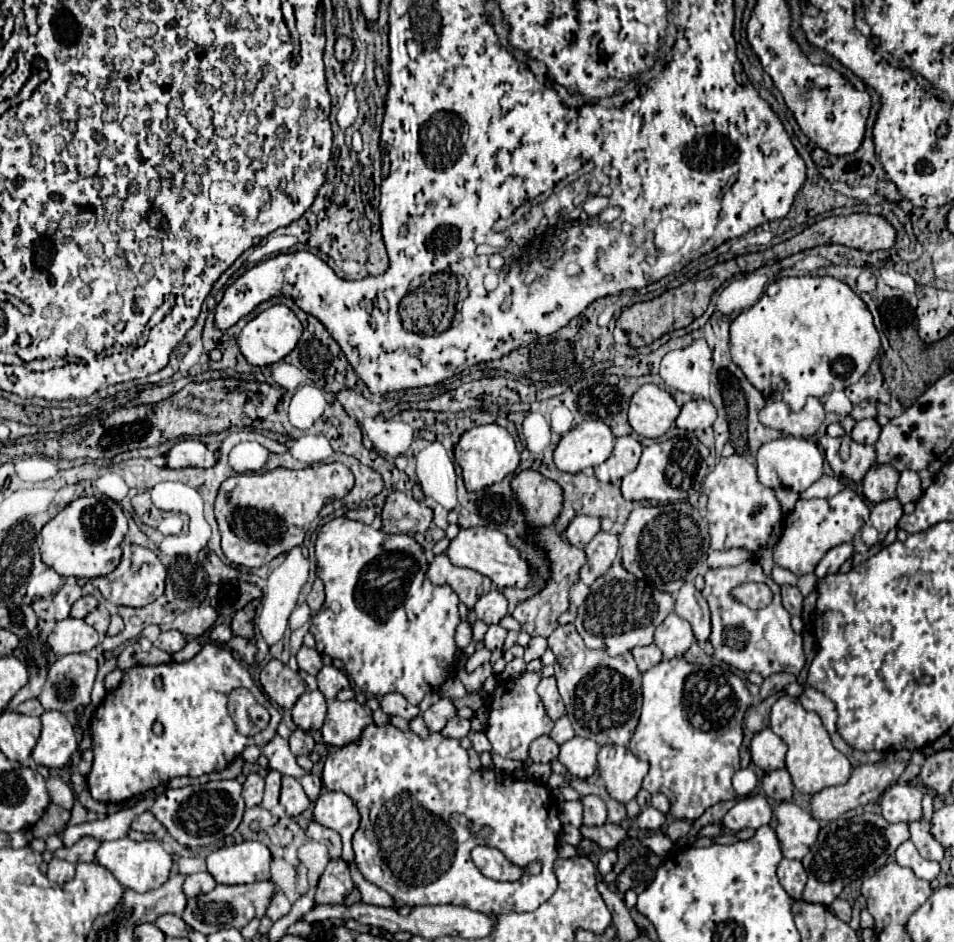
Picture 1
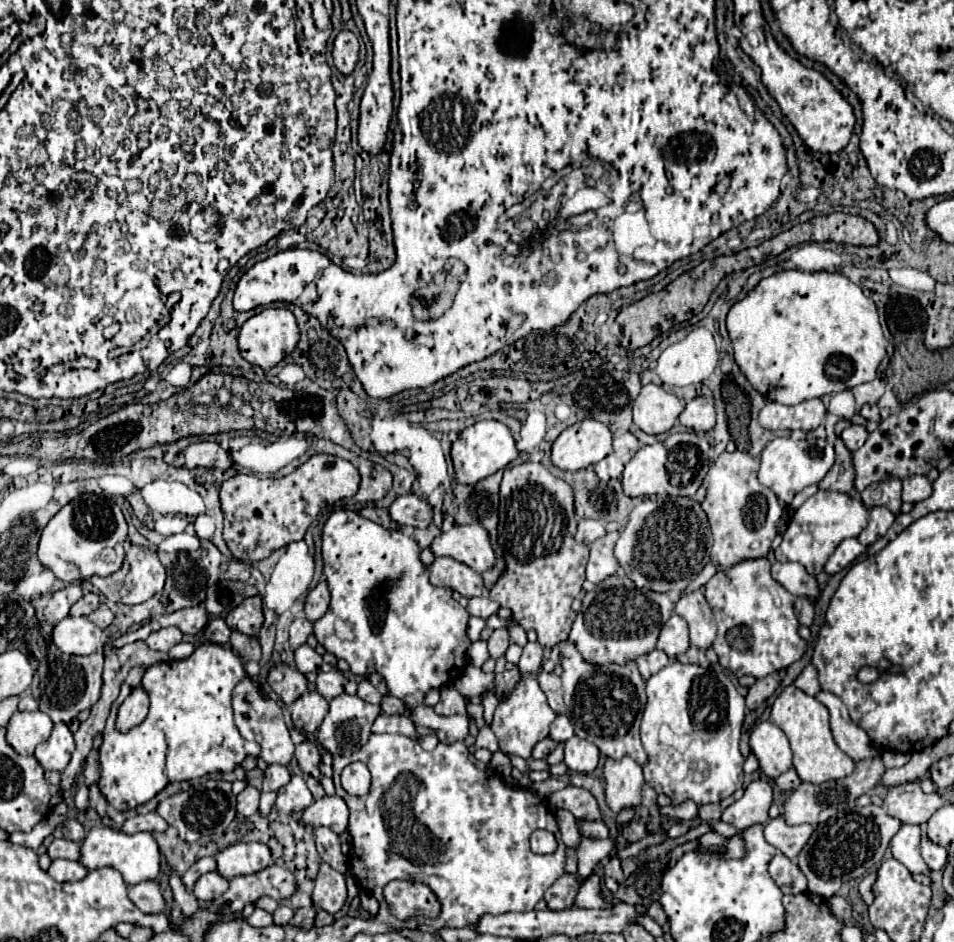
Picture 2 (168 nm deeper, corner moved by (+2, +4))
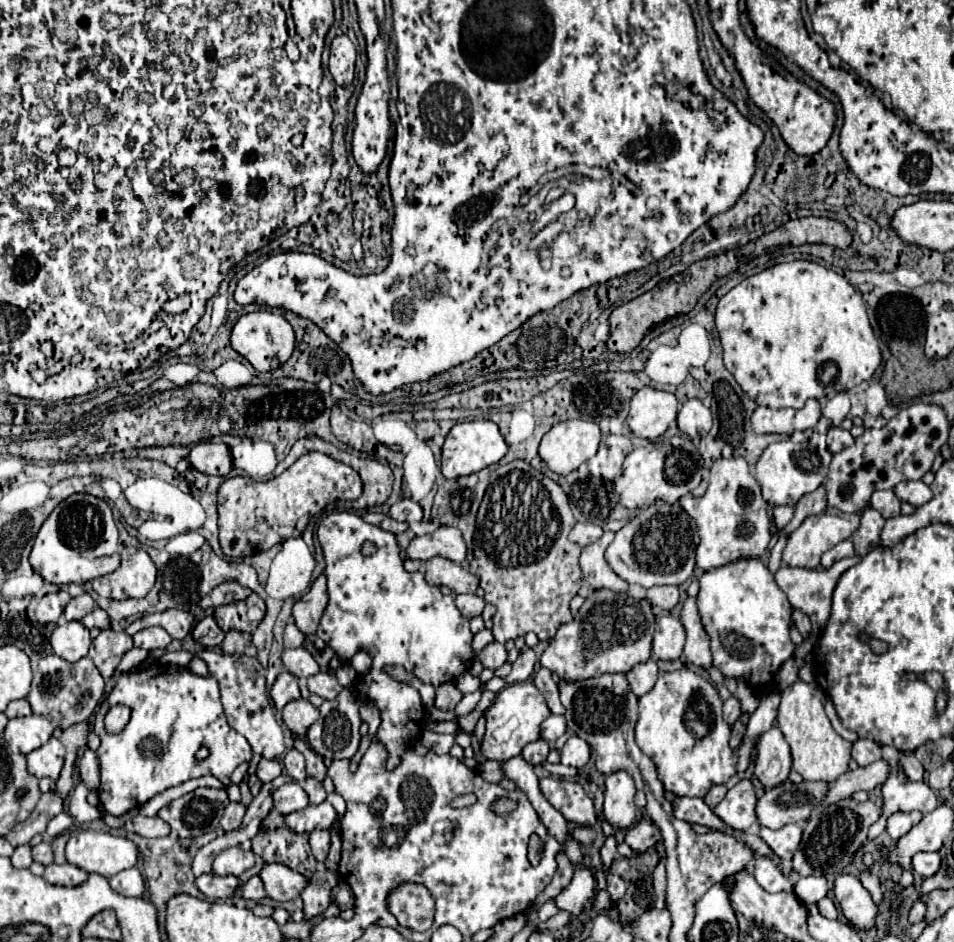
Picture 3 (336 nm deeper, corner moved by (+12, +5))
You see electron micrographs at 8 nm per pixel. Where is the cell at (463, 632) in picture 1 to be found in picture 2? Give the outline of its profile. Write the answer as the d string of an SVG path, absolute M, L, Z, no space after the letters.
M470 618L470 622L468 622L468 636L470 636L470 640L478 640L480 638L480 632L482 632L482 628L486 626L486 620L484 618Z

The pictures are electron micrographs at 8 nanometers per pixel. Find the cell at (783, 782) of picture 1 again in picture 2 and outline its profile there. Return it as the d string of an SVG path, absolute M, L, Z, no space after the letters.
M790 768L788 772L784 772L782 776L778 776L776 780L774 780L774 784L782 790L782 792L788 792L788 790L794 790L798 784L800 784L802 780L800 780L800 776L796 774L796 770L794 768Z

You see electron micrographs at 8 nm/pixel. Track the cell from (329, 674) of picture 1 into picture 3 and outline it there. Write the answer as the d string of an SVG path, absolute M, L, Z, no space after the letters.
M320 671L312 677L308 677L308 689L310 689L310 693L320 695L322 699L336 699L336 695L342 691L342 685L338 683L334 673Z

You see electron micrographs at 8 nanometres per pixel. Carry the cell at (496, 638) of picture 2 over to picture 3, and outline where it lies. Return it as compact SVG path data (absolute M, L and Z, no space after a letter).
M496 641L490 643L490 645L486 645L478 653L478 659L482 661L482 665L488 667L488 669L492 669L492 671L496 671L498 667L502 667L506 663L506 657L508 657L508 653L506 653L504 645L502 643L496 643Z

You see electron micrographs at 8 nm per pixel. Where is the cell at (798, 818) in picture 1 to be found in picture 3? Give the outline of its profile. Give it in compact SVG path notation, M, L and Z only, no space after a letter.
M788 825L778 831L760 827L760 837L768 843L768 847L774 851L774 855L778 855L782 861L790 861L800 843L802 829L800 829L800 825Z

